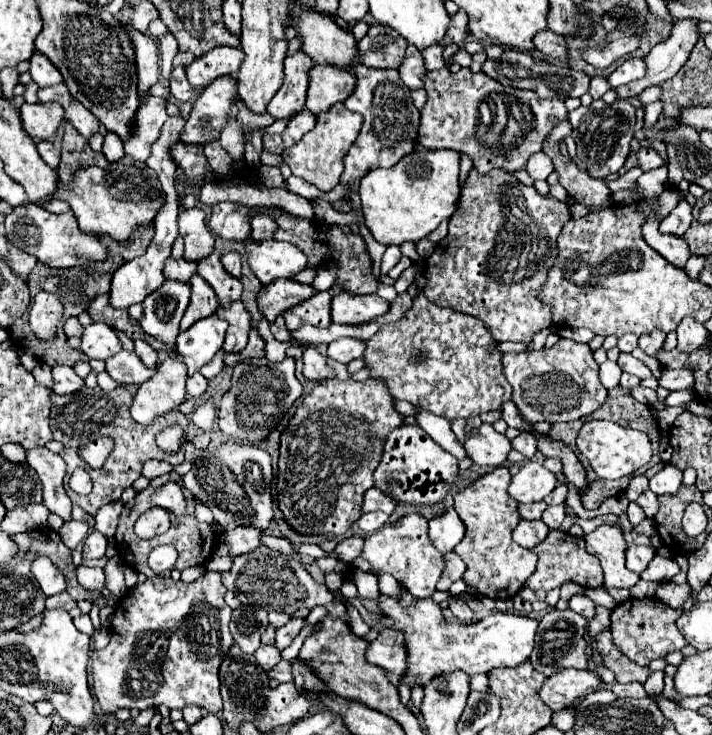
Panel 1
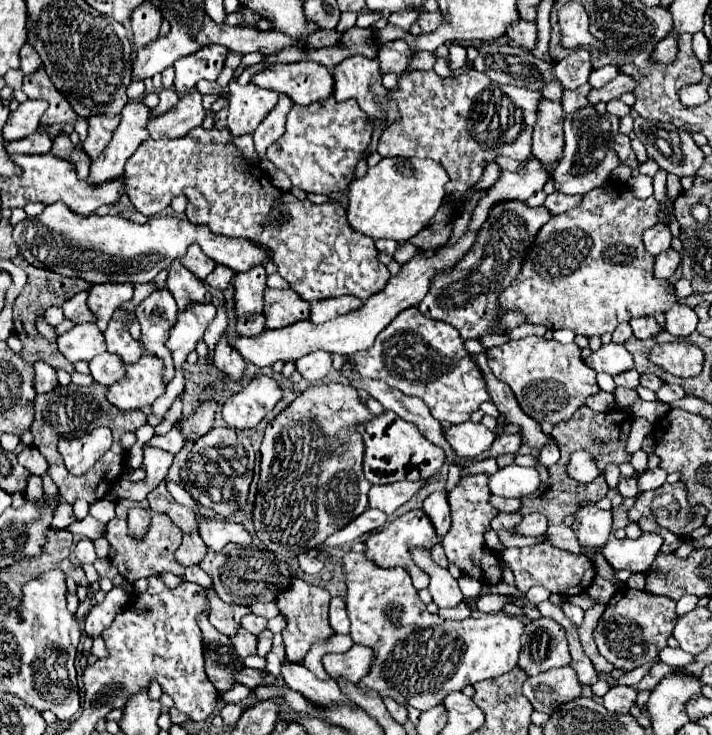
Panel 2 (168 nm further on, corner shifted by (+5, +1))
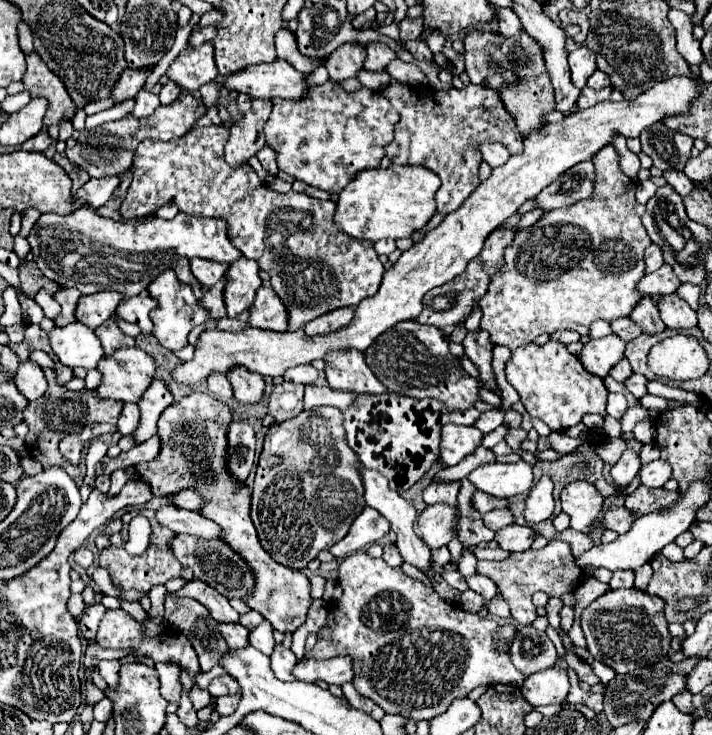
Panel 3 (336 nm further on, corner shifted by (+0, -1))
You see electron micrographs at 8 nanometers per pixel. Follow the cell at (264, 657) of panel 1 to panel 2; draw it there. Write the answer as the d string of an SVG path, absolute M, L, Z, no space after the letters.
M239 628L237 634L231 636L231 642L233 642L233 648L237 650L237 654L239 654L241 658L251 656L251 654L255 654L255 650L257 650L257 638L255 638L251 632L247 632L245 628Z

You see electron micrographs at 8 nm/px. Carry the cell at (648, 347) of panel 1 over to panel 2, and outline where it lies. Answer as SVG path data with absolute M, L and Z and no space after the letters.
M635 318L633 322L629 322L631 328L633 328L633 334L639 338L639 340L647 340L647 338L653 338L657 332L661 332L663 328L657 324L655 318Z

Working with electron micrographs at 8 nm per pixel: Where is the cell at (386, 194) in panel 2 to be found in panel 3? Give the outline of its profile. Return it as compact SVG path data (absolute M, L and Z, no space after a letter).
M396 166L360 172L338 196L336 224L342 232L378 242L382 238L410 238L424 230L428 220L436 214L434 194L440 180L434 172L422 166Z

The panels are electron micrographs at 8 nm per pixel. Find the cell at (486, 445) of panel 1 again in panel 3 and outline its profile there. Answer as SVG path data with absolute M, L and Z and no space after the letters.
M442 426L442 442L440 442L440 458L446 466L458 464L464 456L472 454L482 444L484 434L474 426Z

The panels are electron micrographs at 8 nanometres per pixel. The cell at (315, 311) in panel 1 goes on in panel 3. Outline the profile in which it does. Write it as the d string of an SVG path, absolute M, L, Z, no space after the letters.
M262 286L256 292L256 300L250 306L250 326L262 330L286 330L288 310L278 294L270 286Z

